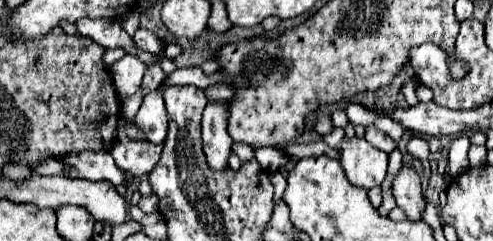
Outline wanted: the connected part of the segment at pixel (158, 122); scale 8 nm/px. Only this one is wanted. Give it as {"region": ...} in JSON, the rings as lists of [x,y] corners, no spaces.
{"region":[[[155,89],[145,99],[135,117],[135,125],[145,133],[149,143],[163,143],[167,137],[167,111],[163,91]]]}

